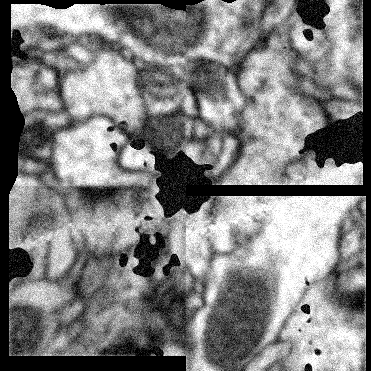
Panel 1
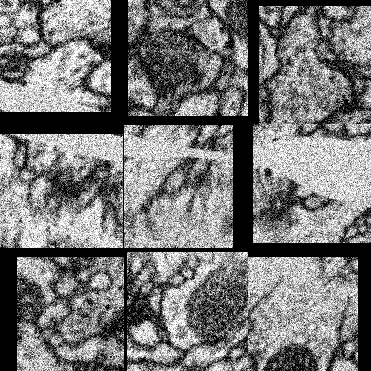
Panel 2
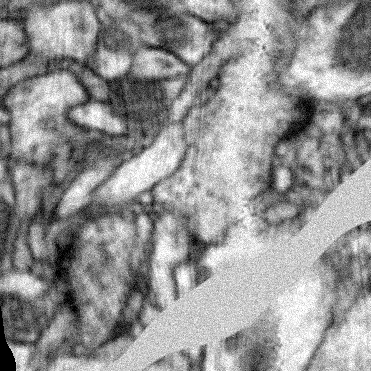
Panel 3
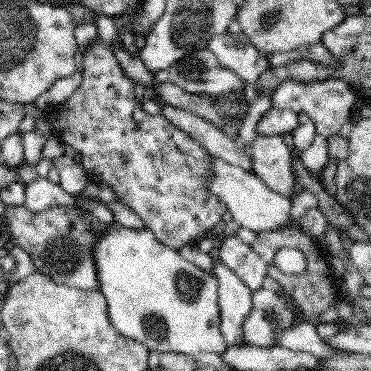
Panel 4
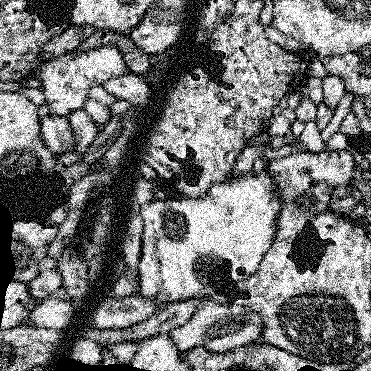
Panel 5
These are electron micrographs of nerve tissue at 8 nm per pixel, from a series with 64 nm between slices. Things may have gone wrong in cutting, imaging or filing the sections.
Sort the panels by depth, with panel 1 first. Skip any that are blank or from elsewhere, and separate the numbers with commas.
1, 2, 3, 5, 4

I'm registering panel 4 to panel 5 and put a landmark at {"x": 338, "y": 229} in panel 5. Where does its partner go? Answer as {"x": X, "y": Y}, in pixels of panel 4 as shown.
{"x": 31, "y": 291}

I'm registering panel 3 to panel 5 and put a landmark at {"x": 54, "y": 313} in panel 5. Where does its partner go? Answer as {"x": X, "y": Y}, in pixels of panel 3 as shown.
{"x": 58, "y": 370}

